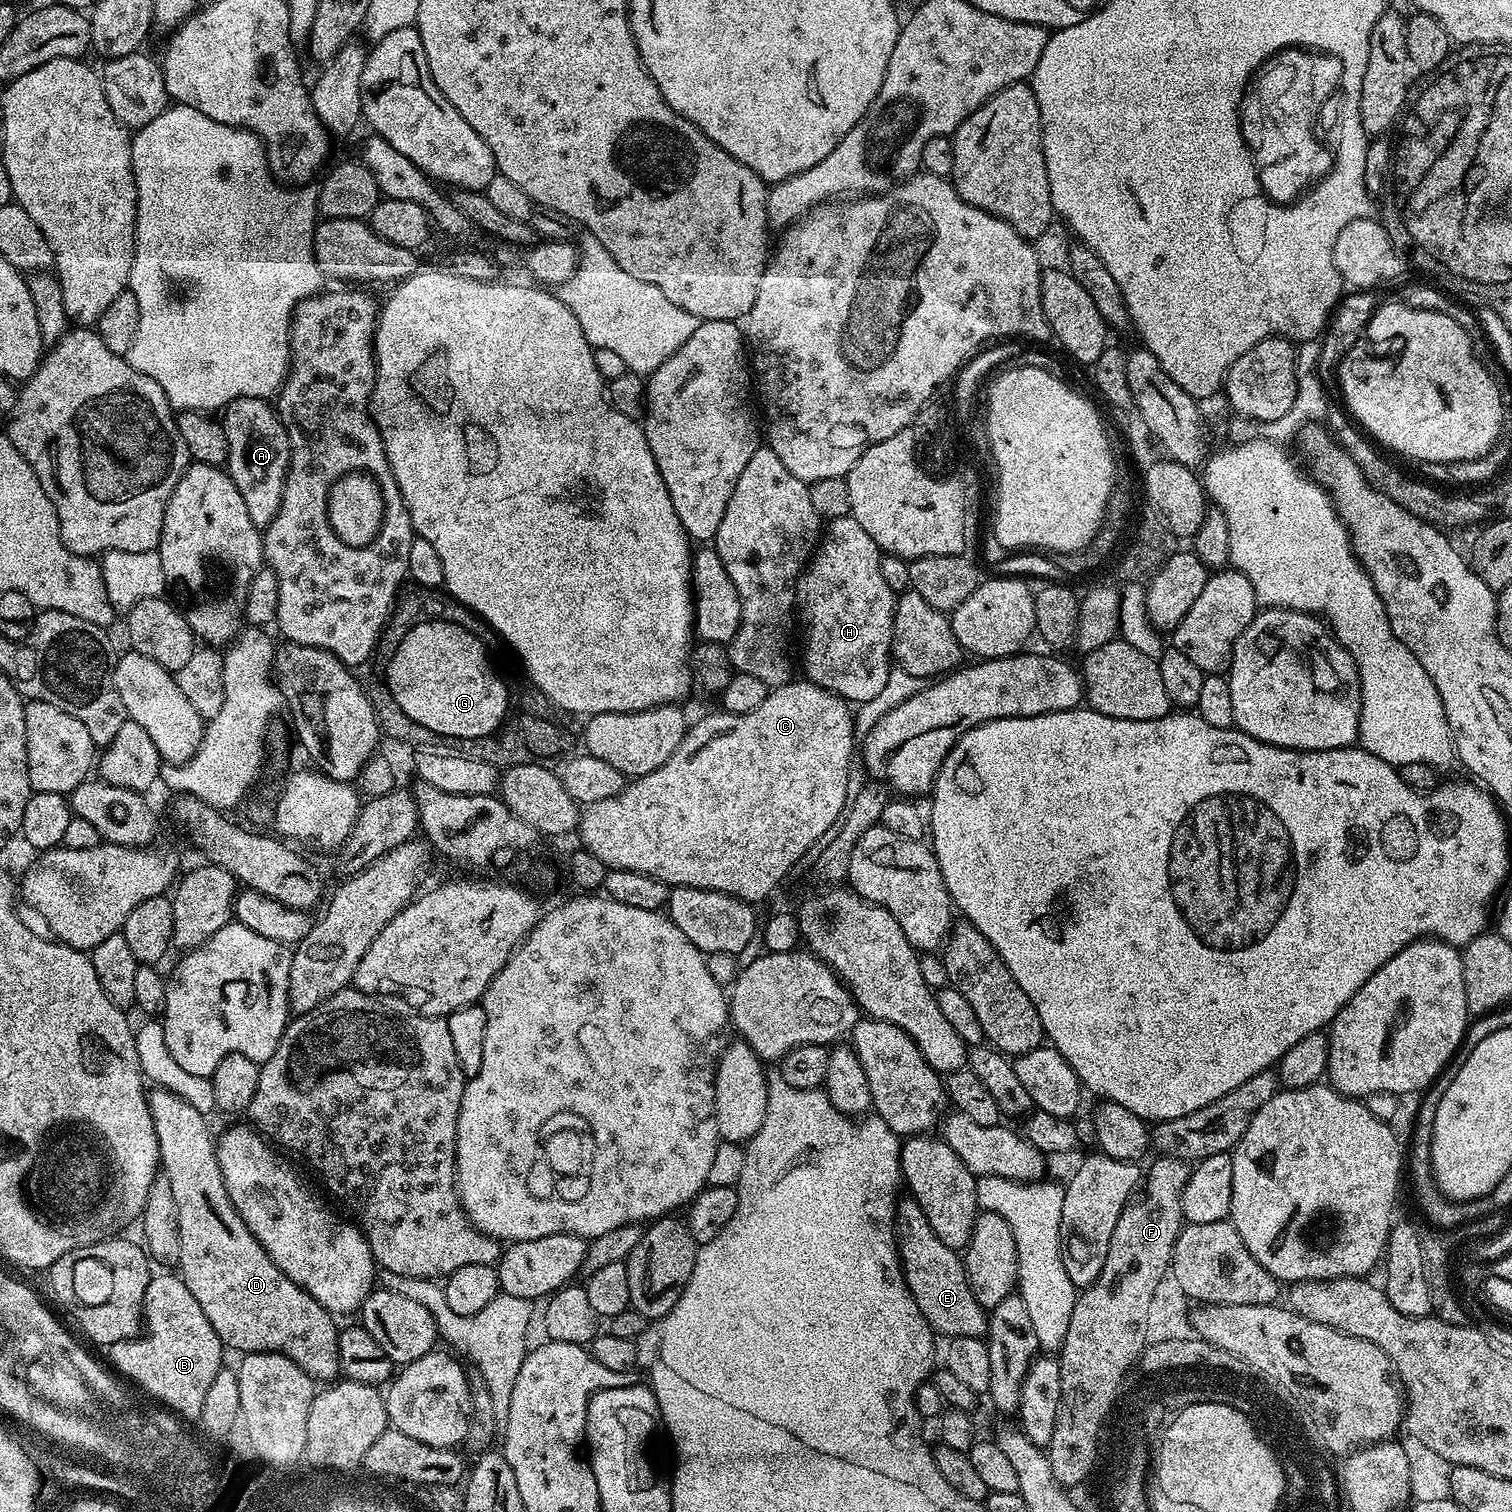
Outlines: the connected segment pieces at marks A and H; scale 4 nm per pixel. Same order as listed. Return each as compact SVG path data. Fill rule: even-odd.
M253 396L230 401L227 408L223 409L222 423L228 443L226 471L234 486L238 486L242 502L246 502L246 514L250 514L250 522L263 530L278 514L284 497L284 479L288 476L288 463L292 457L288 432L275 407L268 400Z
M843 516L827 521L822 539L796 582L796 608L804 619L804 672L803 675L819 688L833 692L845 702L859 705L886 685L887 675L894 667L892 659L892 619L896 608L896 596L892 587L882 578L879 546L858 526L856 519Z

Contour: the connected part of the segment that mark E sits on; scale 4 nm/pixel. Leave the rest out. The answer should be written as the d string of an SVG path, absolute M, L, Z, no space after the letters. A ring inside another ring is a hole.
M905 1198L899 1201L894 1231L896 1251L900 1253L906 1286L910 1294L914 1294L914 1302L918 1302L918 1310L922 1310L933 1333L941 1337L944 1335L944 1338L983 1337L988 1330L986 1309L980 1305L978 1298L974 1298L970 1290L961 1253L946 1246L946 1242L942 1242L942 1238L934 1234L934 1226L926 1222L926 1214L922 1214L916 1200Z

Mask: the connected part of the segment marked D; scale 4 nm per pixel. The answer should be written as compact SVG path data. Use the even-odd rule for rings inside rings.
M157 1086L148 1092L148 1109L154 1122L154 1134L158 1134L160 1167L163 1175L170 1178L170 1186L174 1186L174 1203L178 1206L178 1234L182 1234L178 1275L190 1290L190 1294L198 1298L202 1314L210 1318L210 1326L214 1326L225 1349L232 1351L233 1348L234 1351L240 1352L239 1354L280 1352L298 1366L302 1366L302 1370L306 1370L306 1374L317 1381L335 1381L341 1375L338 1358L340 1333L337 1321L317 1300L310 1298L304 1288L290 1282L290 1278L286 1278L286 1274L282 1274L282 1270L274 1266L270 1254L266 1254L266 1250L258 1242L258 1238L254 1238L246 1222L242 1222L238 1210L234 1210L226 1194L222 1170L216 1161L214 1136L208 1133L206 1116L178 1094Z

